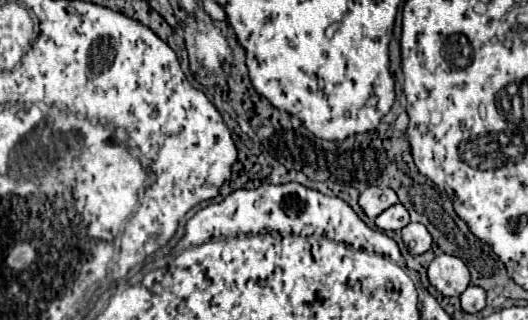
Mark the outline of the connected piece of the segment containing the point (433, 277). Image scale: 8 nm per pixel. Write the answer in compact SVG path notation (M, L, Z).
M441 254L427 268L427 278L443 296L459 296L469 286L469 270L461 258Z

